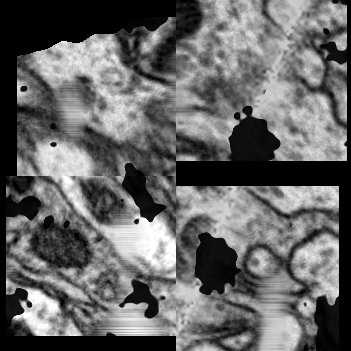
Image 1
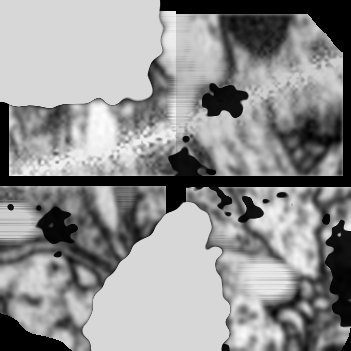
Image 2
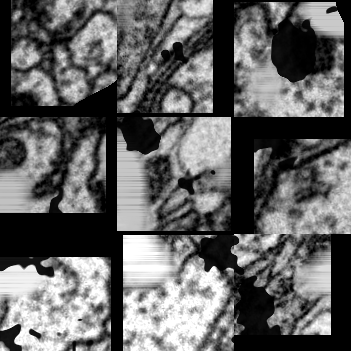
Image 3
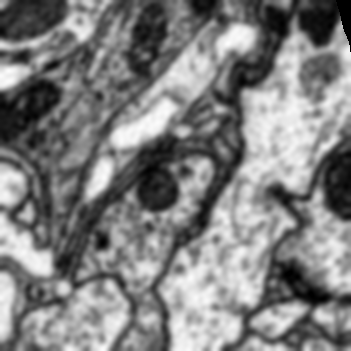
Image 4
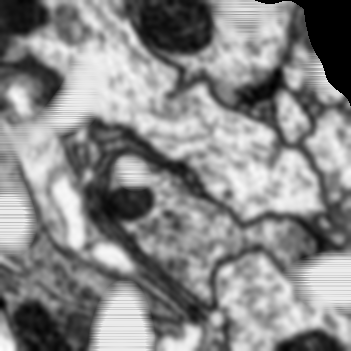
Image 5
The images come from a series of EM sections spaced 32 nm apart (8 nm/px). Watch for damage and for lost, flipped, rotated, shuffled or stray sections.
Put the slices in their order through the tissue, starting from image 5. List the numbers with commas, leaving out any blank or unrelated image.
5, 4, 2, 1, 3

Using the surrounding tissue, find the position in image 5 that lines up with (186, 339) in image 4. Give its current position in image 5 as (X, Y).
(295, 200)

